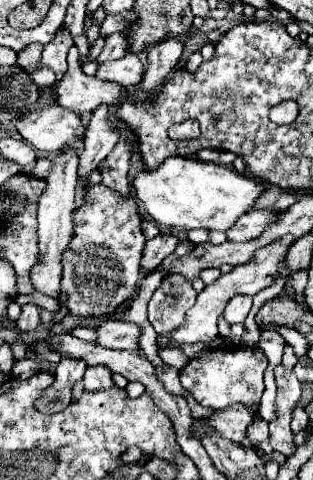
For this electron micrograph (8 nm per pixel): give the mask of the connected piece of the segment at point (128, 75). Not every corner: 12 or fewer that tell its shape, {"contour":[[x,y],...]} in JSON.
{"contour":[[129,53],[117,61],[103,61],[97,79],[121,87],[137,85],[143,65]]}

